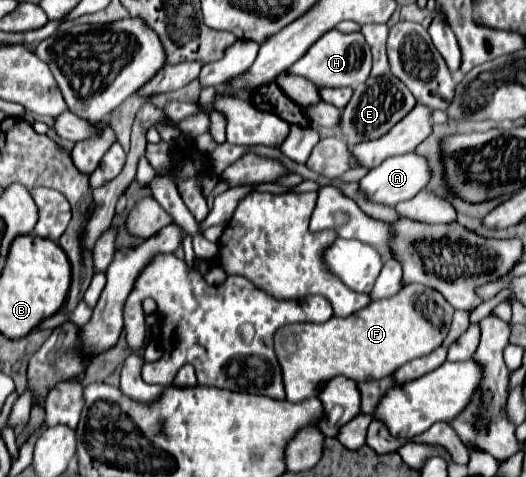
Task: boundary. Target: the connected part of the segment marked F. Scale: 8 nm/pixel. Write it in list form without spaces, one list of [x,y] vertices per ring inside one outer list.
[[[408,284],[398,294],[374,300],[366,308],[346,316],[330,318],[324,324],[290,324],[274,334],[274,352],[278,356],[286,400],[302,402],[318,396],[328,380],[346,376],[356,382],[390,376],[402,364],[430,354],[442,344],[452,322],[454,308],[434,288]]]

